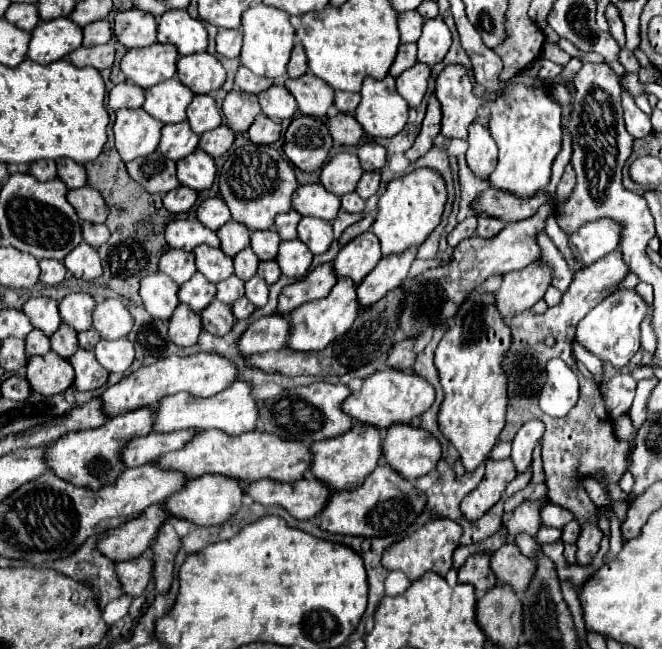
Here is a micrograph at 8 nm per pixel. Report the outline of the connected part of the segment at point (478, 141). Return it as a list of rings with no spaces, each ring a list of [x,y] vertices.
[[[473,122],[469,126],[469,150],[467,150],[467,164],[469,168],[481,176],[487,178],[495,168],[495,140],[491,140],[491,132],[487,126]]]

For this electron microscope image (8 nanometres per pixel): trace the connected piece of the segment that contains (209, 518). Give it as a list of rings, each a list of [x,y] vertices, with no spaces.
[[[199,476],[193,480],[187,480],[185,486],[175,492],[171,498],[167,498],[163,504],[171,508],[173,518],[183,518],[189,522],[195,522],[197,526],[219,526],[227,522],[239,508],[241,508],[241,496],[243,496],[243,484],[239,480],[231,480],[227,476]]]

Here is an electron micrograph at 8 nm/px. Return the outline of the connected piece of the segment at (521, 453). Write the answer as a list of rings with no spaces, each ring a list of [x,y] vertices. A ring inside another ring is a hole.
[[[539,419],[525,422],[523,428],[517,432],[517,436],[513,440],[513,452],[511,452],[511,460],[513,460],[515,468],[517,468],[517,474],[523,474],[531,466],[533,448],[541,440],[543,432],[545,432],[545,426]]]

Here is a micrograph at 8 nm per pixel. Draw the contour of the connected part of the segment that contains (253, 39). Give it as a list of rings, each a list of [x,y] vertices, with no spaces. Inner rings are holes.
[[[255,4],[243,14],[243,50],[241,50],[241,64],[247,66],[251,72],[259,76],[267,76],[273,80],[279,80],[285,76],[285,68],[289,62],[289,54],[293,50],[293,40],[295,40],[295,28],[289,22],[287,12],[265,6],[265,4]]]

